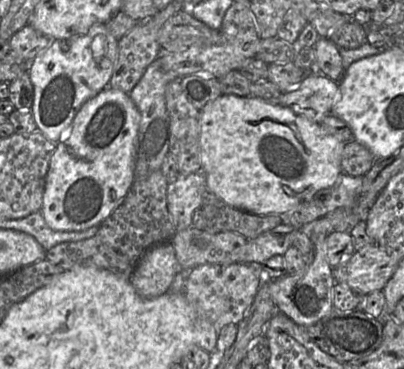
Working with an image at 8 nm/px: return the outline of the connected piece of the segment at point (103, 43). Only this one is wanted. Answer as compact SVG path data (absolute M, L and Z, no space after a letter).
M104 23L92 25L85 35L52 40L50 45L28 64L28 75L34 90L31 112L37 131L53 143L60 142L70 129L70 125L81 106L109 86L117 54L118 40L109 32Z

